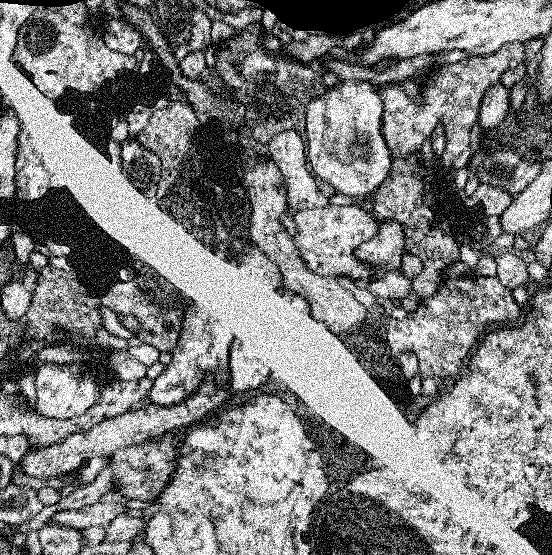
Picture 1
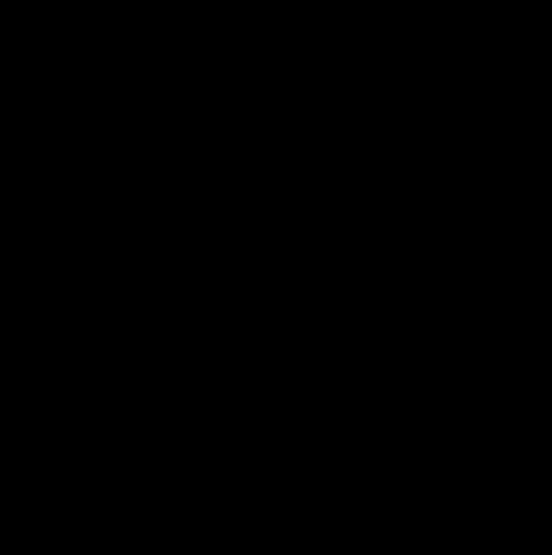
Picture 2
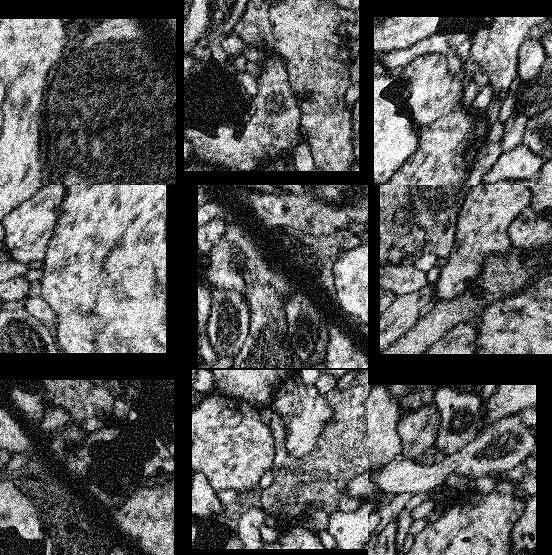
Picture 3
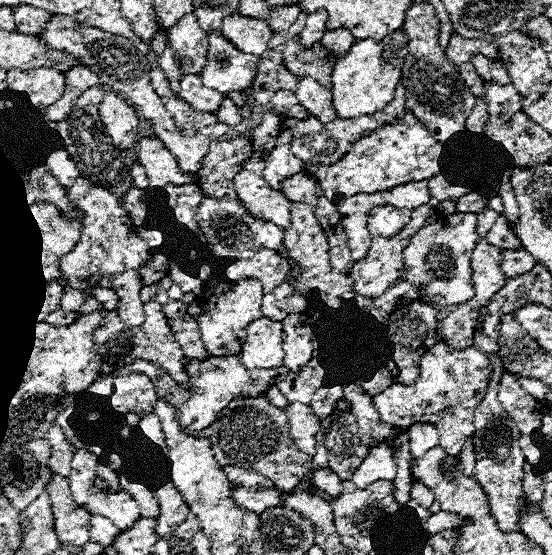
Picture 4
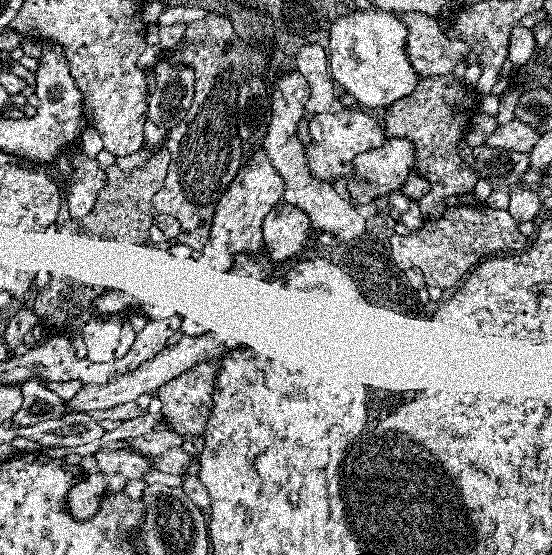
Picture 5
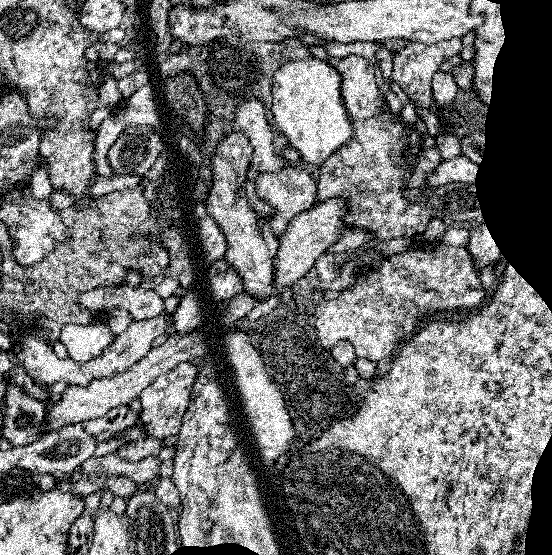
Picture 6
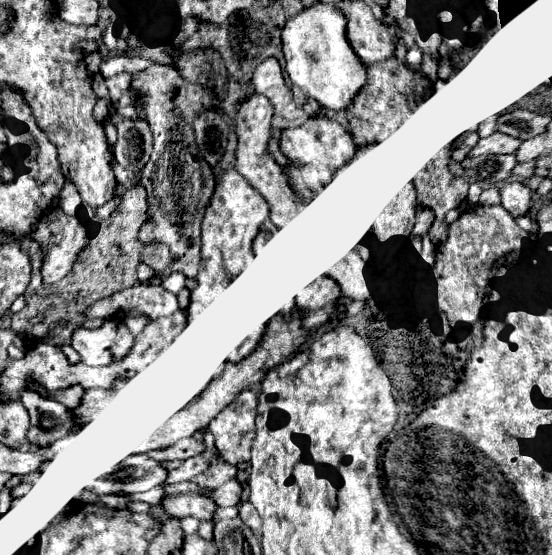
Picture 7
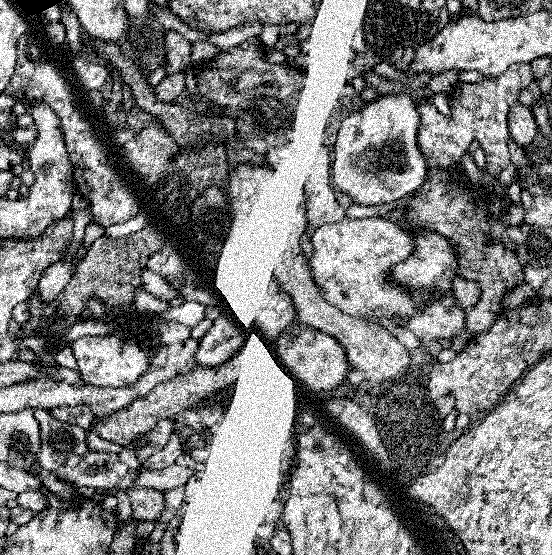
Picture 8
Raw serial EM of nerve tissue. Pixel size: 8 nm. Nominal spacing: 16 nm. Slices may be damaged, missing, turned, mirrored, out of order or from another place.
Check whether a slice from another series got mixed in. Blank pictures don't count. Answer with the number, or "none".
4

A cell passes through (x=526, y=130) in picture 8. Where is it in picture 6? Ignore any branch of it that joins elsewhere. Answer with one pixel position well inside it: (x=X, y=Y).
(x=445, y=87)

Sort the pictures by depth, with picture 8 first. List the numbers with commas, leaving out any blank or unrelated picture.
8, 1, 5, 7, 3, 6

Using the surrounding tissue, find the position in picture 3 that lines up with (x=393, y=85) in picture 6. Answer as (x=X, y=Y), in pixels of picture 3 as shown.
(x=472, y=67)

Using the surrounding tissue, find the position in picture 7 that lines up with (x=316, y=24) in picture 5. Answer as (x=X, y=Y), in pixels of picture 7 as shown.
(x=267, y=36)

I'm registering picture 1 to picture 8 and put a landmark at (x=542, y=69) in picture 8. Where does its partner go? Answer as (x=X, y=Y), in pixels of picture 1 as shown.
(x=534, y=50)

